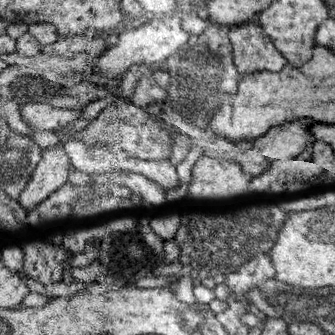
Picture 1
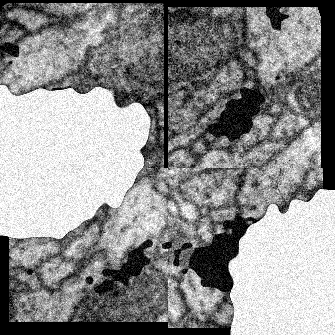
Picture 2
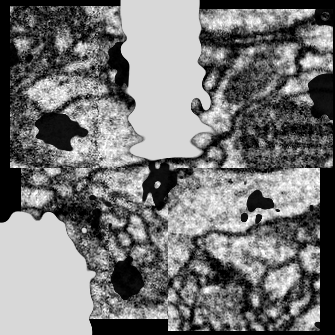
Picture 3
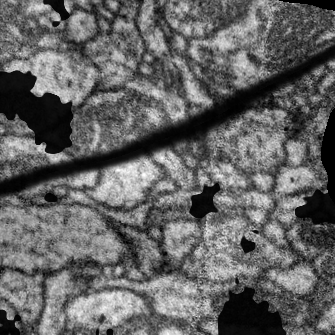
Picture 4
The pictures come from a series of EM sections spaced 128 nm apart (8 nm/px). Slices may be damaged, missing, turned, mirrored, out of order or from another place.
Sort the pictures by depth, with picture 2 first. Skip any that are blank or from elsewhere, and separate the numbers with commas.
2, 1, 4, 3

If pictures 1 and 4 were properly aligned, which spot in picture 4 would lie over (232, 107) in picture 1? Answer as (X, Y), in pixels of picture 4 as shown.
(54, 235)

